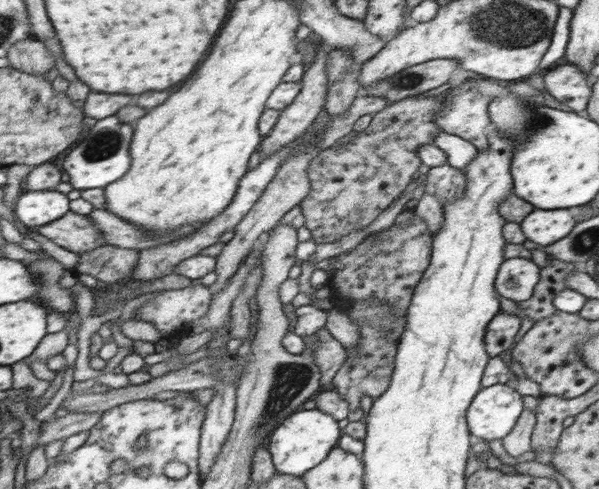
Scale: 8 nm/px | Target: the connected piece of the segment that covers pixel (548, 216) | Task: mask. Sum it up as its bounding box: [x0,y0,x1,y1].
[519,209,576,246]

